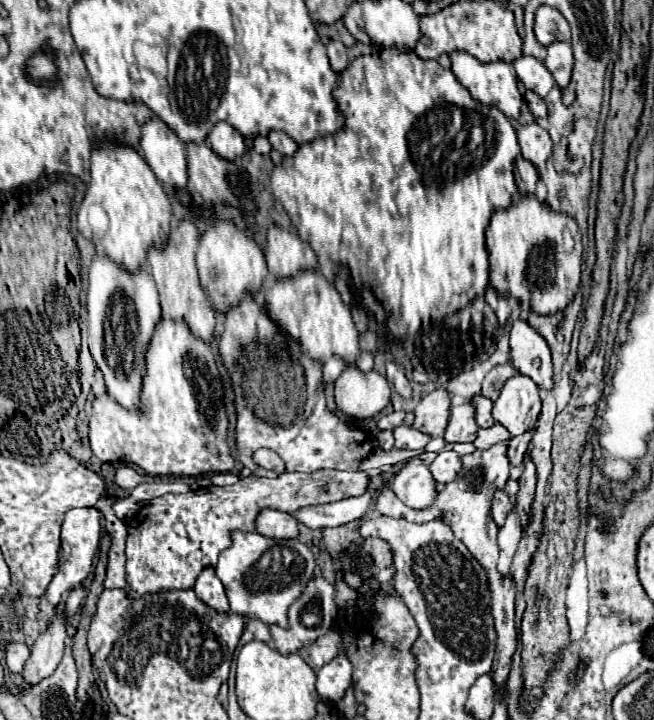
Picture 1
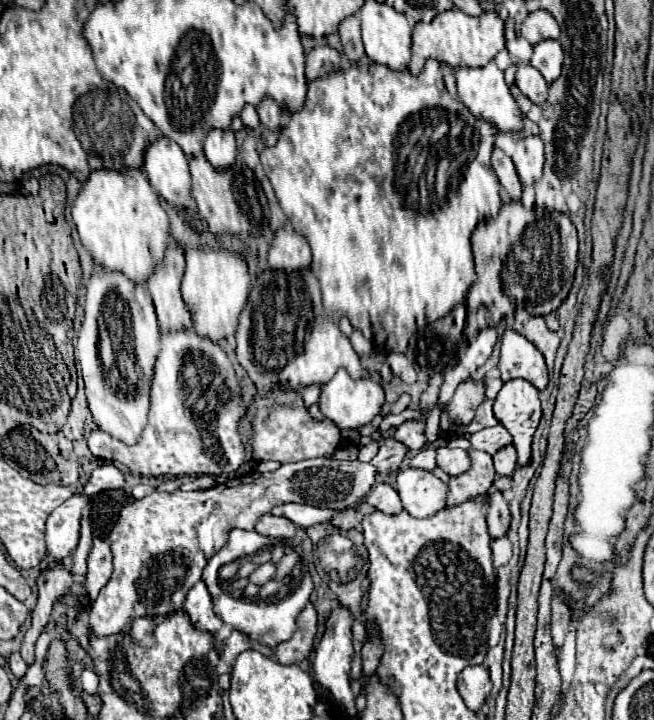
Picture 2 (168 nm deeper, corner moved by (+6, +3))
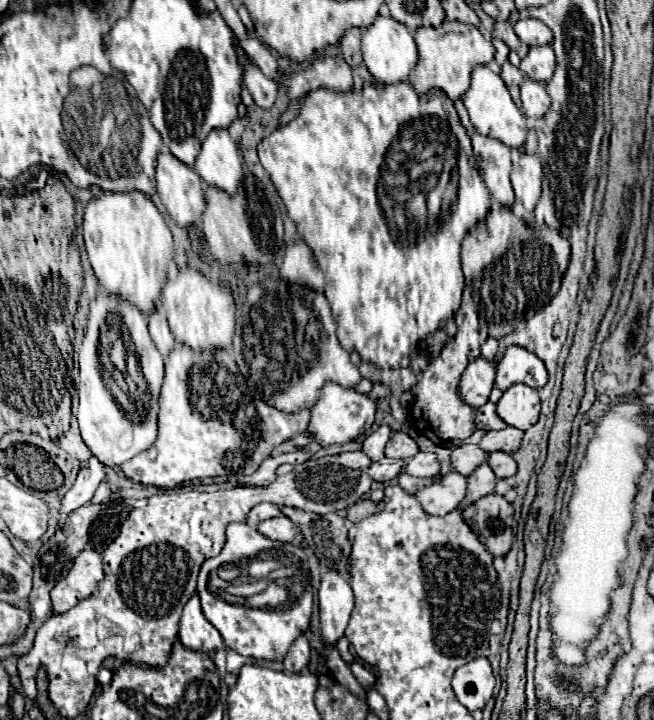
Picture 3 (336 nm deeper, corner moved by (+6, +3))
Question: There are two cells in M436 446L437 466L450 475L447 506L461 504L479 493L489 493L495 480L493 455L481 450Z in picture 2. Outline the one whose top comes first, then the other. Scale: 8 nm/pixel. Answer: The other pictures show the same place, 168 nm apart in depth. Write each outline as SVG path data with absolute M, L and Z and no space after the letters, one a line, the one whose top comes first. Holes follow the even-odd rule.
M446 444L436 446L437 466L451 476L458 476L470 469L471 461L467 450L449 448Z
M470 449L471 466L467 472L458 476L451 476L447 482L449 495L447 506L461 504L469 497L475 497L479 493L489 493L495 480L493 455L481 450Z

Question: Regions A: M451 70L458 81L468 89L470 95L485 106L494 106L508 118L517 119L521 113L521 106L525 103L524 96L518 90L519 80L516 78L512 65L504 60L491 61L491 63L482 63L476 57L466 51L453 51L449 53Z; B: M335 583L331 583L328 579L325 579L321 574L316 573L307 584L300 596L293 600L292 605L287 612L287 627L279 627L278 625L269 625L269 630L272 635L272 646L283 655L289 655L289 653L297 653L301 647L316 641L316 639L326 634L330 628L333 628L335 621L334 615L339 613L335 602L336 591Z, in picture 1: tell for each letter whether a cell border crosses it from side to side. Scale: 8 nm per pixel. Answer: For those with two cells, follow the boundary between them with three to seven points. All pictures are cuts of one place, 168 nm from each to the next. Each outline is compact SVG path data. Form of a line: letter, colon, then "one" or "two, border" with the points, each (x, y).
A: one
B: one

